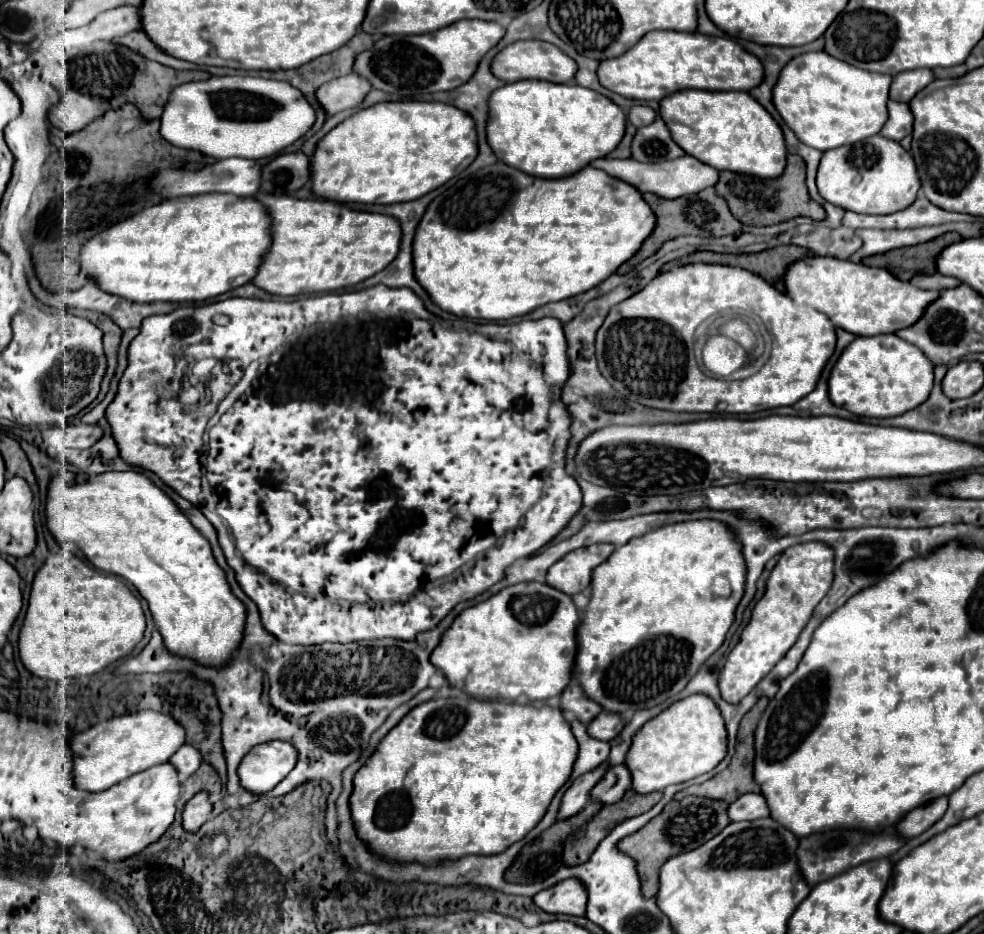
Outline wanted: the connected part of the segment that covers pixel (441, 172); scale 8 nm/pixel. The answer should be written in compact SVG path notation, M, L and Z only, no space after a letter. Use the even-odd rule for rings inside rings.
M378 102L352 114L318 142L310 162L312 190L334 202L408 202L446 184L476 156L476 124L464 110L444 102Z

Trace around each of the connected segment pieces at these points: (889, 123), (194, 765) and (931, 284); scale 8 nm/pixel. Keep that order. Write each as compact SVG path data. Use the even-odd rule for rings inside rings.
M888 100L888 112L890 112L890 116L888 116L884 128L880 130L880 134L884 134L890 140L896 140L896 142L900 142L904 136L912 134L914 116L906 102Z
M184 744L184 746L172 756L170 762L178 768L178 772L190 776L190 774L194 774L194 772L200 768L200 764L202 764L202 754L200 754L200 750L194 748L192 744Z
M934 274L934 276L914 276L910 284L920 286L924 290L946 290L946 288L956 288L962 282L958 282L956 278L942 276L942 274Z

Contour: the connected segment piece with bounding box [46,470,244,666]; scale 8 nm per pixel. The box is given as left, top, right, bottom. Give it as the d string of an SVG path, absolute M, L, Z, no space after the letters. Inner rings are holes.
M132 470L104 472L84 484L64 486L56 474L48 484L46 526L60 544L74 542L92 566L122 576L134 584L140 596L148 602L154 622L172 652L196 656L198 662L208 666L224 664L226 656L232 656L240 642L240 628L244 628L244 604L230 592L224 570L216 564L208 540L178 510L174 500L154 486L150 478Z

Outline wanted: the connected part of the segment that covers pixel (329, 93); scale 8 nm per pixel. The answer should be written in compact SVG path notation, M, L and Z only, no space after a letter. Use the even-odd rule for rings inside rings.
M350 72L320 86L316 98L324 106L328 116L332 116L346 108L356 108L370 90L372 84L368 84L364 76L360 76L358 72Z

